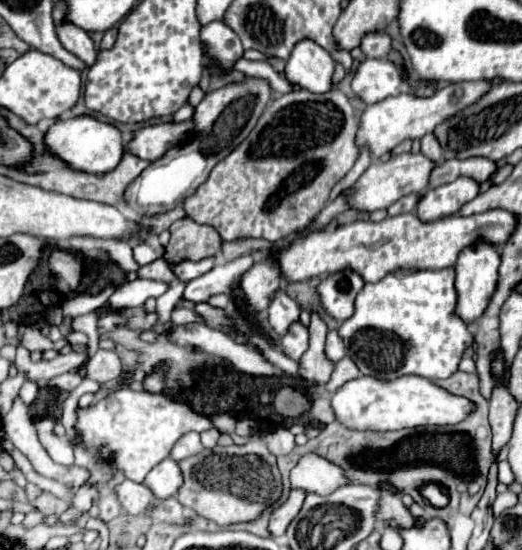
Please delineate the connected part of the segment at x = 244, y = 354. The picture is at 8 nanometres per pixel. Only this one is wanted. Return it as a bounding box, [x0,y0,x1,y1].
[139,323,281,377]

